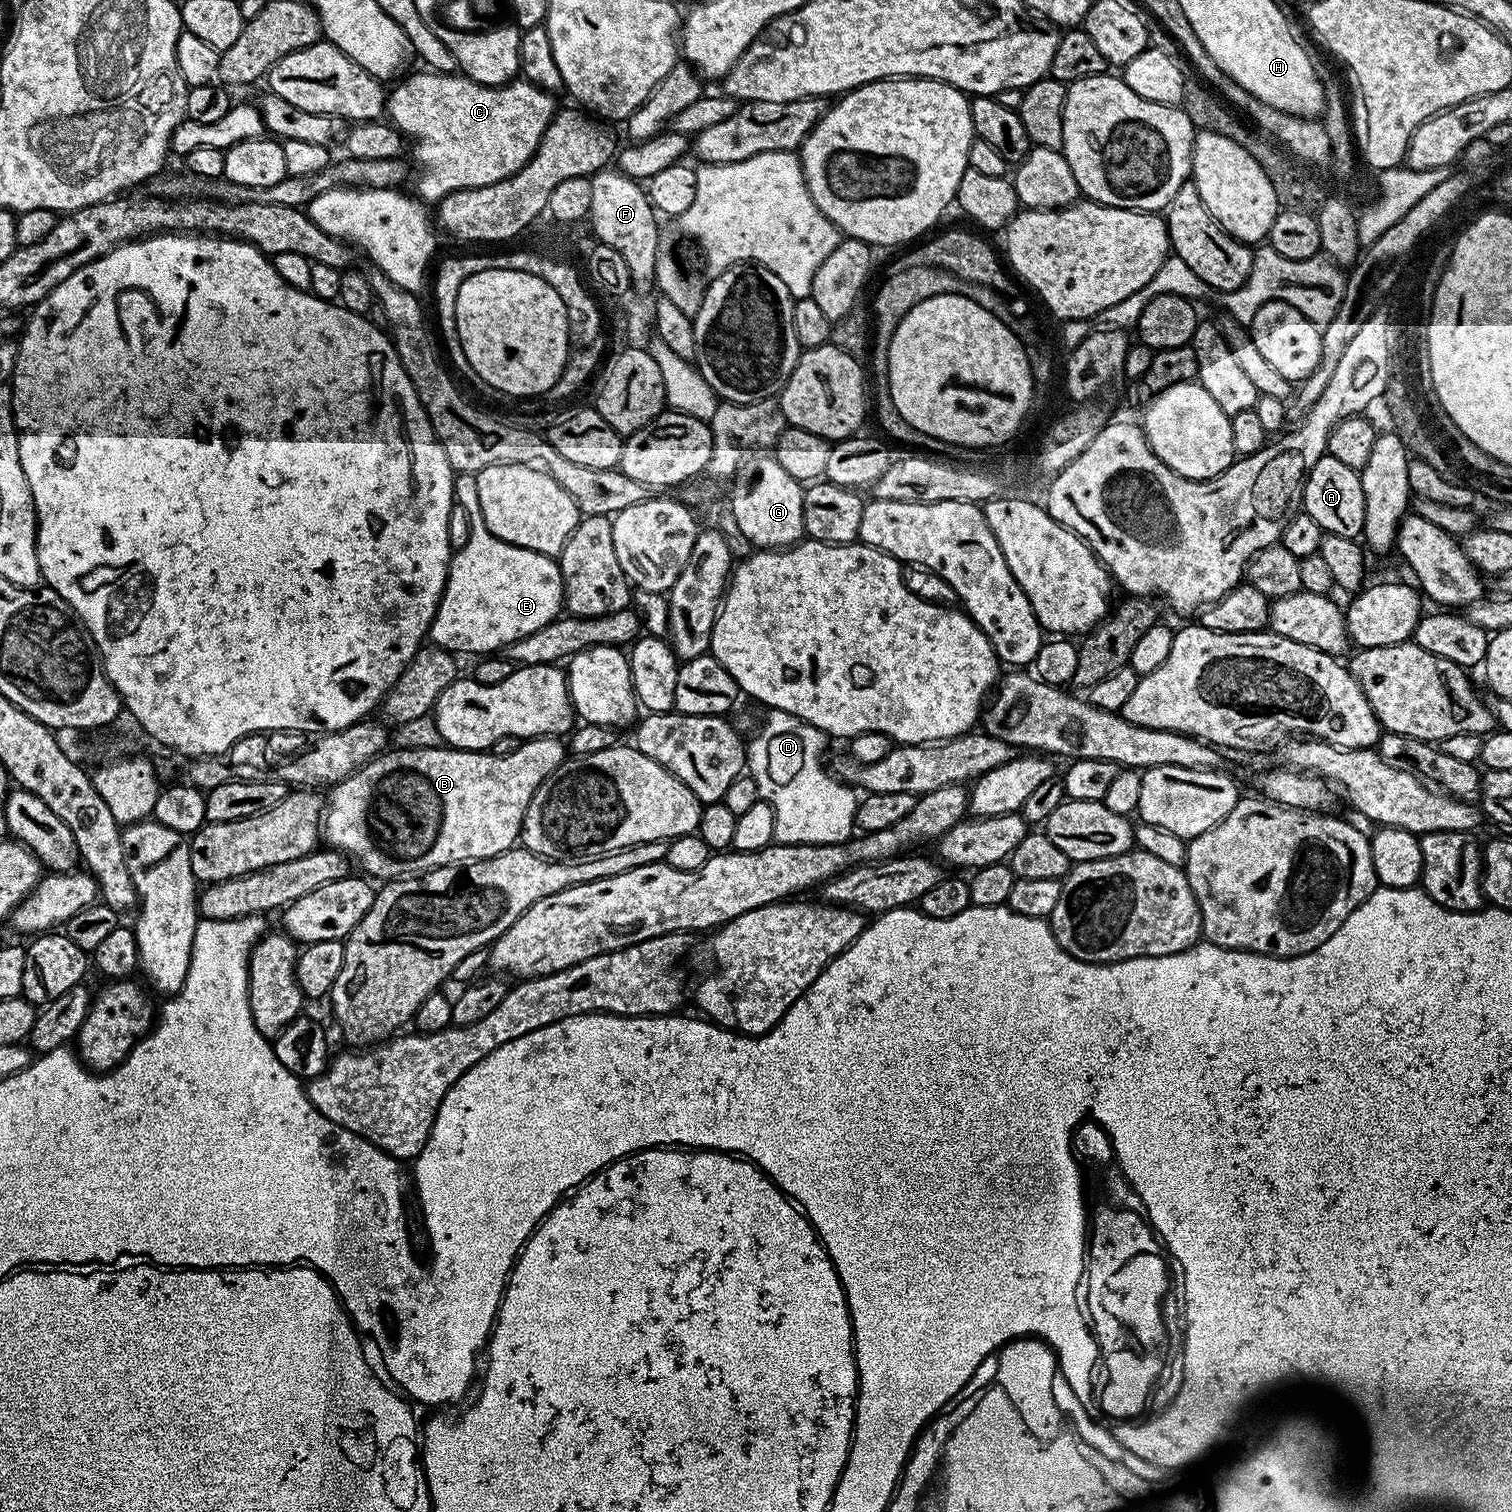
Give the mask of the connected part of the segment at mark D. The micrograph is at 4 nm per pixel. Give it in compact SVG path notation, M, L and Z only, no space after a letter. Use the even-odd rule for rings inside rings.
M789 712L767 713L768 721L759 725L746 748L746 768L758 786L760 799L766 801L774 810L775 843L778 844L842 844L853 839L856 825L858 796L853 789L824 769L825 733L800 720Z

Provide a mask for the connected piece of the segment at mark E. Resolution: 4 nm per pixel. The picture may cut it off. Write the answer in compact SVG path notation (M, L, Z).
M475 500L467 503L468 517L470 518L470 538L466 538L466 546L453 551L452 561L448 563L448 577L446 578L446 586L444 587L444 597L440 600L438 610L434 614L434 622L430 633L430 640L435 647L447 648L453 654L461 654L460 652L480 652L476 654L496 654L507 648L509 644L515 643L516 640L525 639L528 635L534 634L536 631L542 630L553 620L561 615L564 608L564 579L560 573L559 563L553 557L543 556L529 548L519 548L510 542L502 542L502 538L498 538L494 534L490 534L490 530L484 525L482 518L482 510L480 504Z

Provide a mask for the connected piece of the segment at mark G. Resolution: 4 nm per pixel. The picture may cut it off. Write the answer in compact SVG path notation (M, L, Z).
M775 455L756 456L744 460L737 469L732 485L732 508L730 515L734 522L738 522L738 530L749 540L752 545L760 550L779 550L794 544L799 544L805 539L804 519L802 518L802 502L804 501L804 488L801 481L790 478L782 466L778 466Z

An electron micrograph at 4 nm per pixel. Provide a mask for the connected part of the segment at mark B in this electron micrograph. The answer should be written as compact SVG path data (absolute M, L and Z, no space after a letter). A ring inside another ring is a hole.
M538 736L531 740L525 740L520 743L518 750L505 756L495 756L490 750L465 752L463 748L450 748L447 746L431 748L430 750L402 750L393 747L391 750L381 752L369 764L362 766L359 772L341 780L339 784L331 789L332 797L330 795L327 797L326 811L322 816L322 836L332 848L339 849L347 854L355 863L357 860L369 872L364 871L369 877L377 876L380 882L412 878L421 872L430 872L433 868L441 868L447 864L459 864L465 860L485 860L491 856L497 856L509 851L521 839L524 815L530 806L530 798L534 794L534 790L538 790L541 782L559 764L563 764L565 759L565 741L555 736Z

